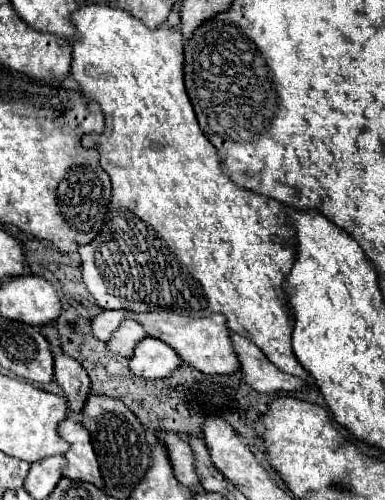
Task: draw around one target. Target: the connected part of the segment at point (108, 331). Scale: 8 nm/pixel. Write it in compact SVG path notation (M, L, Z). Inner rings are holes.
M104 310L92 320L92 332L96 338L108 342L112 340L112 334L118 330L120 322L126 318L124 310Z

